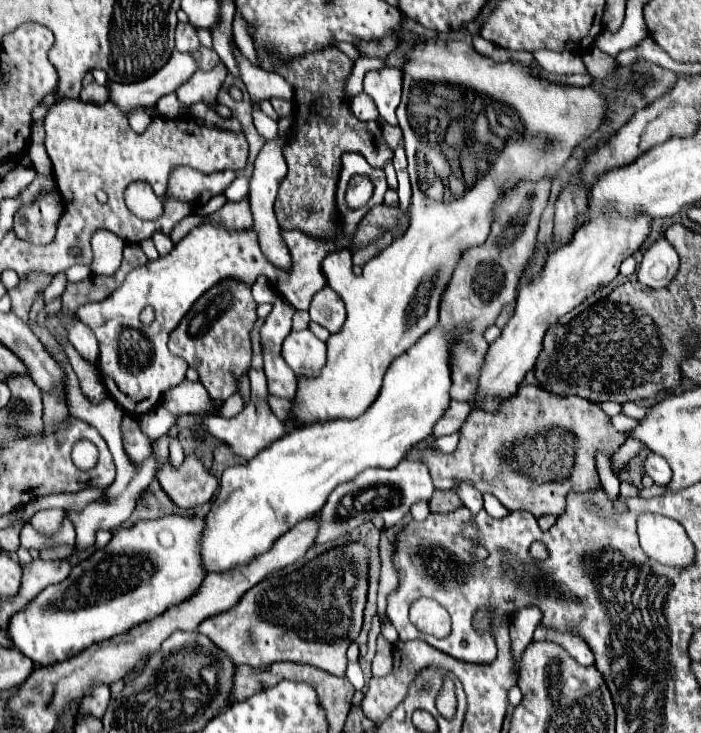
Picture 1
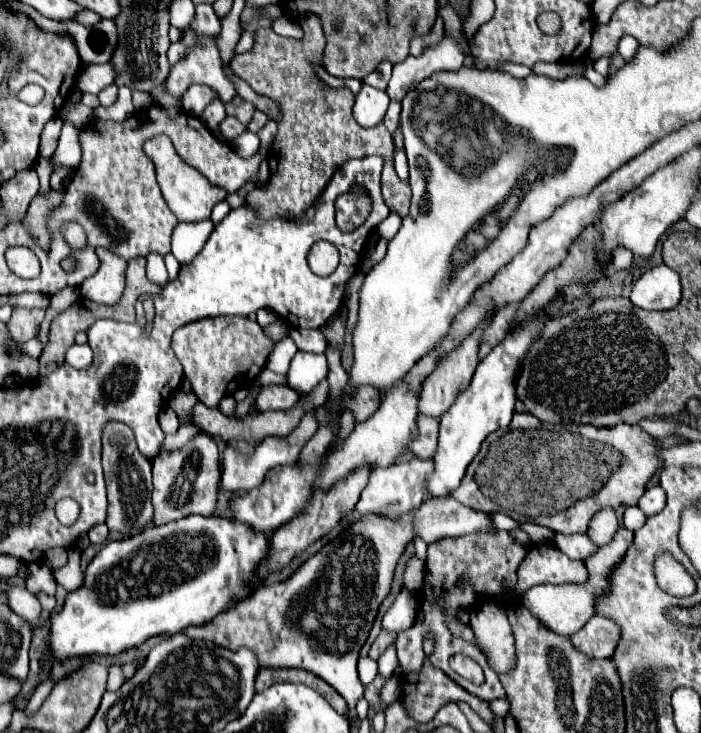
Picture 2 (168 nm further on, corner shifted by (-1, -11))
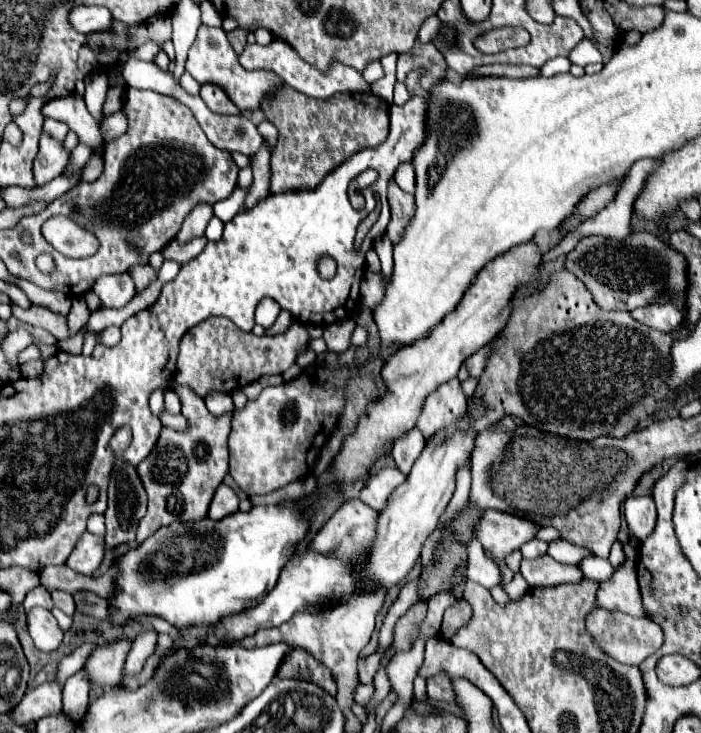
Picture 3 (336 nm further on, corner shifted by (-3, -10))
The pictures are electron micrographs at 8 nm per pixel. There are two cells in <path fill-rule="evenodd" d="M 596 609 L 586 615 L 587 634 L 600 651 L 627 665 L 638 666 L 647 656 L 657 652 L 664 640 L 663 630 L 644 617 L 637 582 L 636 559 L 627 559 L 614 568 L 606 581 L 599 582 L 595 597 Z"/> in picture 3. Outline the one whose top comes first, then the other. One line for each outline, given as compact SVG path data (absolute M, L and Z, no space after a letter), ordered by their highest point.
M625 558L606 581L599 582L595 603L596 608L622 611L636 617L644 616L637 582L636 559Z
M596 608L586 615L587 634L594 639L600 651L627 665L638 666L647 656L657 652L664 640L663 630L646 617L636 617L622 611Z

